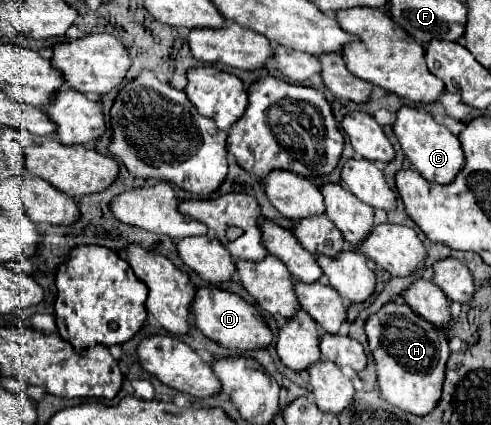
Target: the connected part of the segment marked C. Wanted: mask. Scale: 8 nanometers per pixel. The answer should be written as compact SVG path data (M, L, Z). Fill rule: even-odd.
M402 106L396 112L396 120L392 130L406 154L406 158L414 164L414 168L428 180L436 184L448 184L454 180L458 170L464 164L464 152L458 138L442 124L438 124L428 112L418 112L412 106Z

